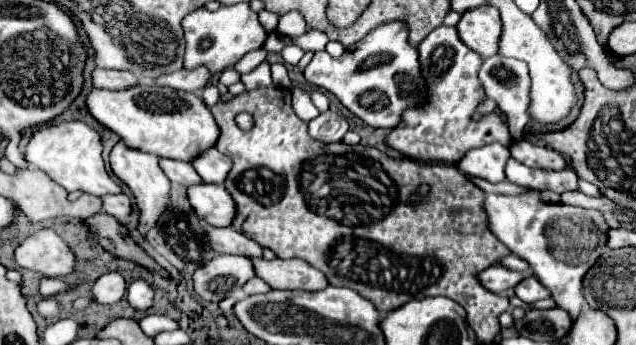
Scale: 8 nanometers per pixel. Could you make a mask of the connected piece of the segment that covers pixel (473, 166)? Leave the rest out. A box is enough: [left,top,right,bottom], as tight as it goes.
[459,144,509,182]

